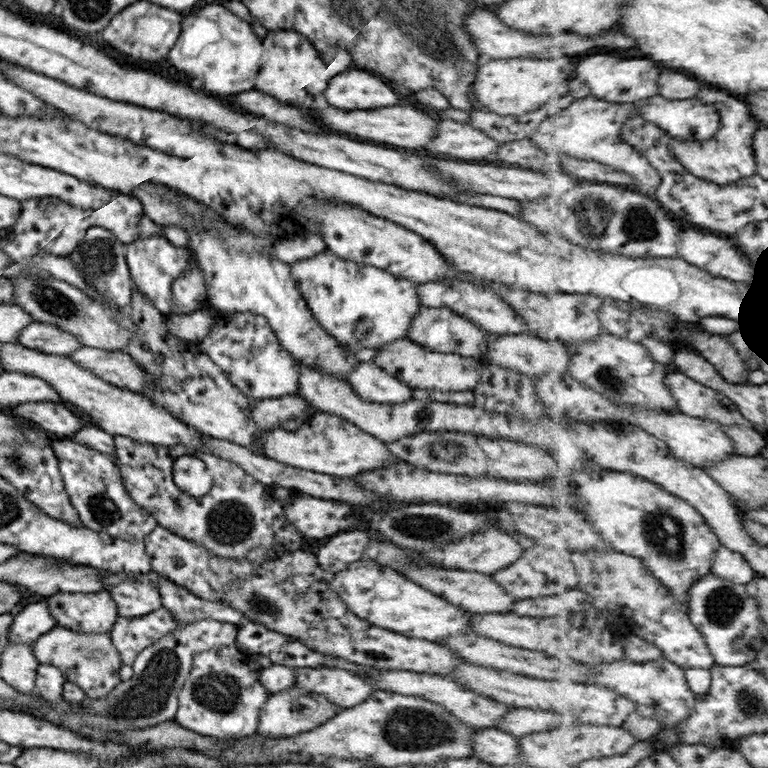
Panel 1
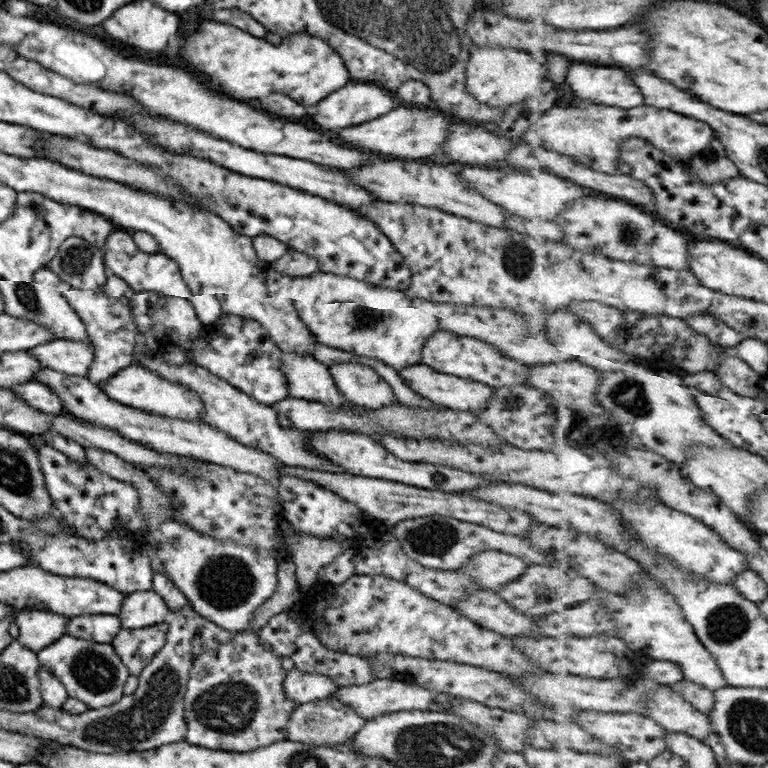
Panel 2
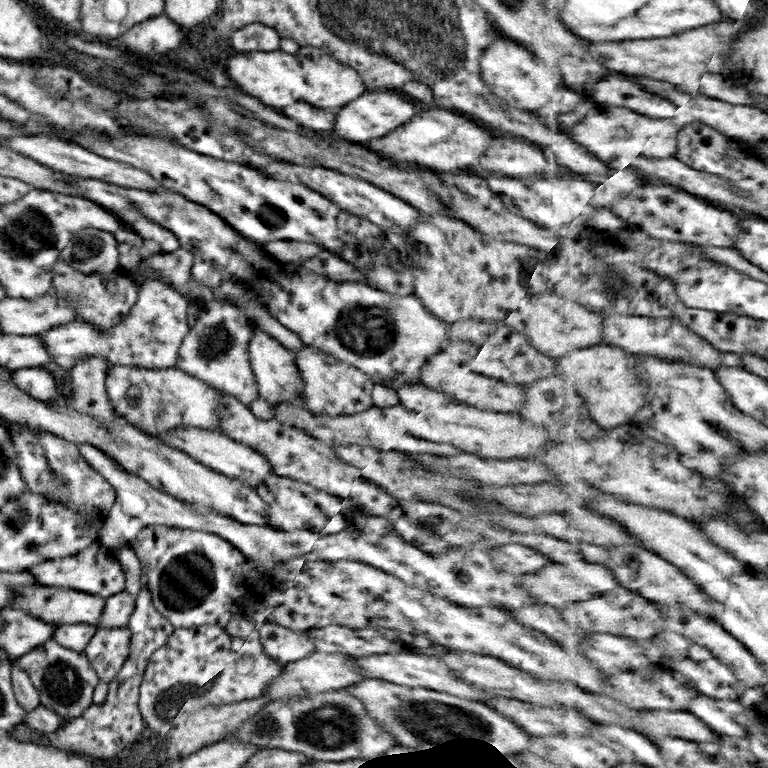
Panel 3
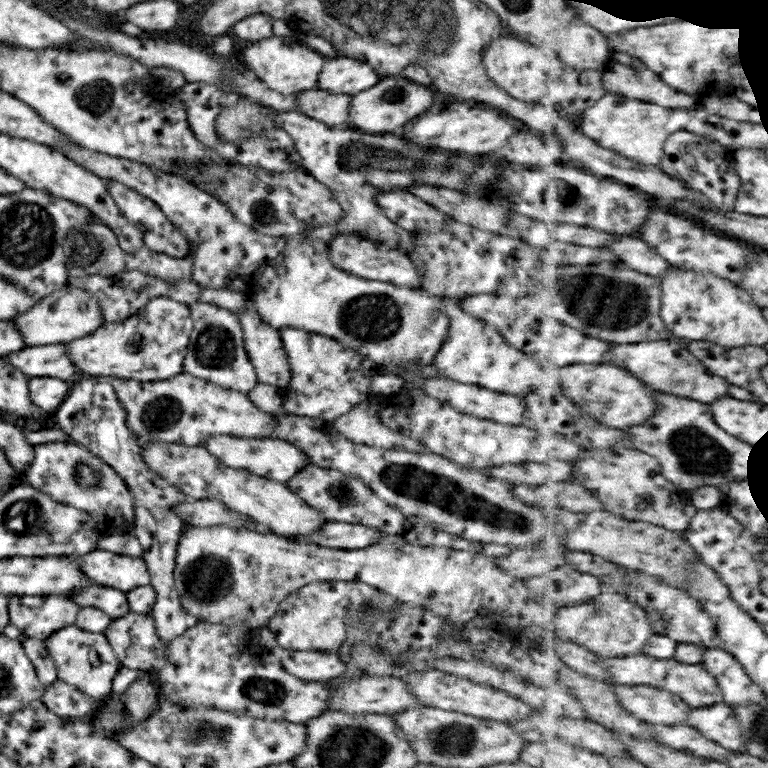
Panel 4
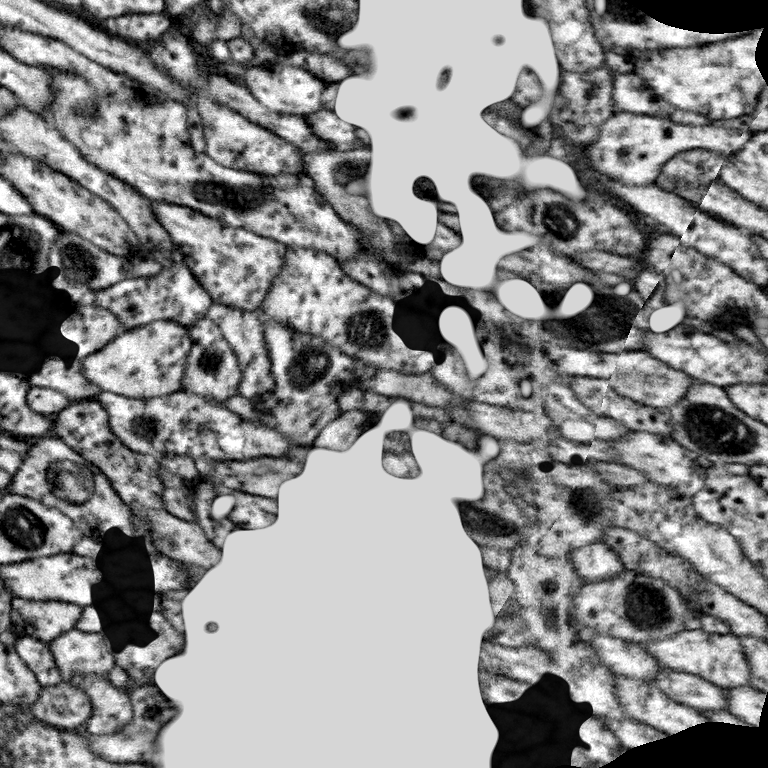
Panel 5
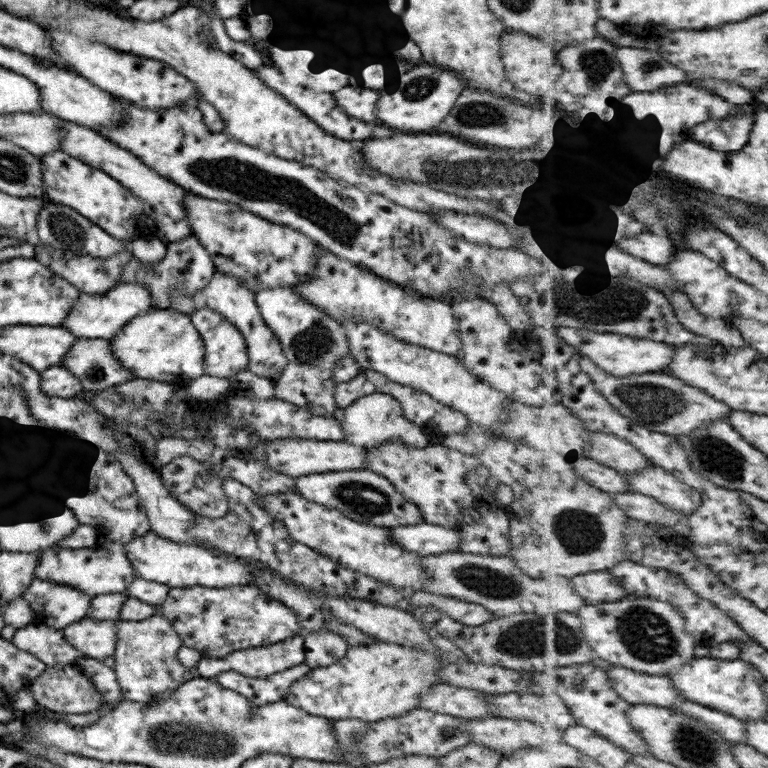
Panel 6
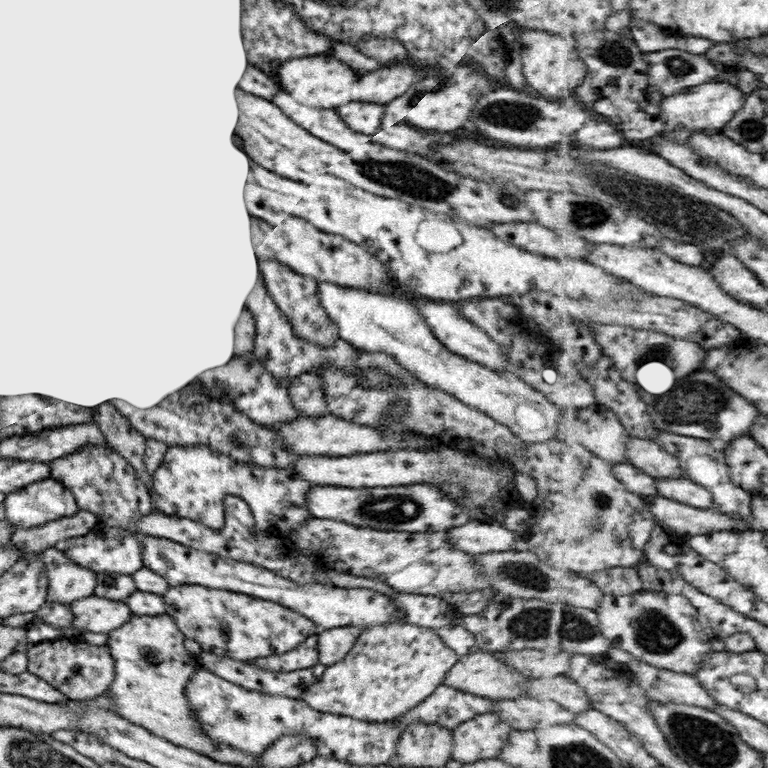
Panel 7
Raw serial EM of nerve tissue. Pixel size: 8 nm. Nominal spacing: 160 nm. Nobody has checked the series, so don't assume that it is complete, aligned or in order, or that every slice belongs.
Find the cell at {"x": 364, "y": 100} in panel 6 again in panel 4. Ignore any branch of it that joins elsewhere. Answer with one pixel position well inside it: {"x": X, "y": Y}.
{"x": 332, "y": 109}

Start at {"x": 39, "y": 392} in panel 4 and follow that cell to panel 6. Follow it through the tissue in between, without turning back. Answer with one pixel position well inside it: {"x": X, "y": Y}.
{"x": 54, "y": 382}

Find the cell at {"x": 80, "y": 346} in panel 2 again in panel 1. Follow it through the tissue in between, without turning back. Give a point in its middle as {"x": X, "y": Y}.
{"x": 46, "y": 338}

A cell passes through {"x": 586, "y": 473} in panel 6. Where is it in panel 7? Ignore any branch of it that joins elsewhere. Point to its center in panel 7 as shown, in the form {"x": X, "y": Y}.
{"x": 634, "y": 479}

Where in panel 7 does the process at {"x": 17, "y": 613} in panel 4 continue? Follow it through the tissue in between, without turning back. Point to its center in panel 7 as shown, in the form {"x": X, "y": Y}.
{"x": 68, "y": 583}

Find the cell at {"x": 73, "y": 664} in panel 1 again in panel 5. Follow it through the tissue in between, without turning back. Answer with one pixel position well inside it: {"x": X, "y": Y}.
{"x": 76, "y": 653}

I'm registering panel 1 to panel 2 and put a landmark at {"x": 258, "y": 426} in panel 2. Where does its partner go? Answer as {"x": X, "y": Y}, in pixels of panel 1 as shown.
{"x": 255, "y": 424}

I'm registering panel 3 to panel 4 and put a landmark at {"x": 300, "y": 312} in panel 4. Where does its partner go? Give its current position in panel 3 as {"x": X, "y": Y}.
{"x": 300, "y": 314}

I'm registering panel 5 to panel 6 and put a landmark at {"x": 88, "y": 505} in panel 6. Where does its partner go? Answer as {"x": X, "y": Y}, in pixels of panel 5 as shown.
{"x": 76, "y": 511}

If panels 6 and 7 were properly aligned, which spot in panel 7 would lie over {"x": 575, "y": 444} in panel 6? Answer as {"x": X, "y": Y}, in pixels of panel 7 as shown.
{"x": 594, "y": 444}

